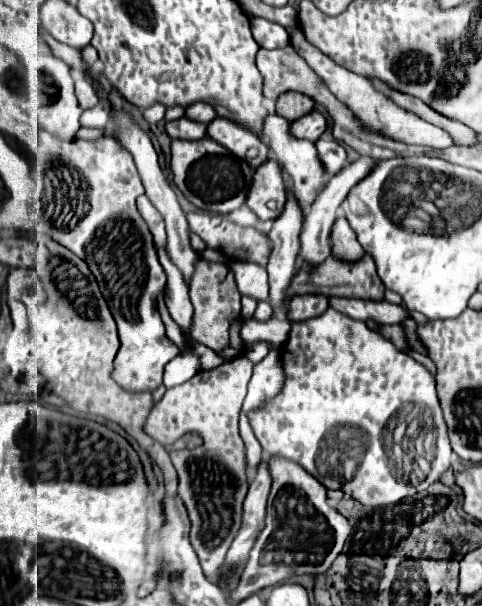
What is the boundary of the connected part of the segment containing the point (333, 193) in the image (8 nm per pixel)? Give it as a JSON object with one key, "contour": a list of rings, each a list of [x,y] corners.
{"contour":[[[360,158],[358,162],[346,166],[344,170],[340,170],[336,176],[332,176],[328,180],[328,186],[324,186],[324,190],[320,192],[320,198],[316,198],[316,202],[312,202],[310,212],[304,216],[304,224],[302,224],[302,234],[300,234],[300,254],[298,254],[298,266],[300,264],[310,264],[310,266],[318,266],[320,262],[324,262],[330,256],[330,228],[338,216],[338,208],[342,204],[342,200],[348,196],[348,190],[360,182],[374,166],[376,162],[372,158]]]}

